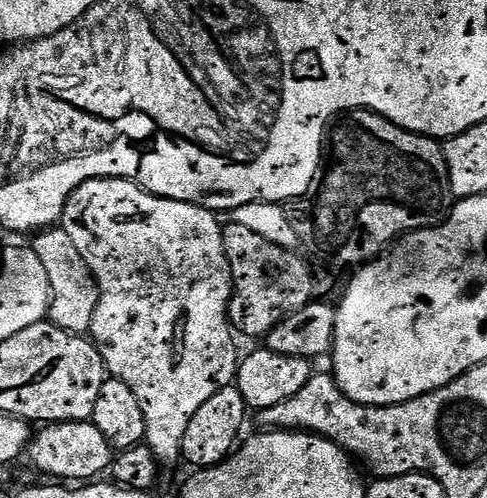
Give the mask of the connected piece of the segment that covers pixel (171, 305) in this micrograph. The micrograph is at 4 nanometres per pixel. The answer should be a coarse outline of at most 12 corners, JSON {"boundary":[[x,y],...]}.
{"boundary":[[93,178],[60,228],[145,445],[238,377],[215,211]]}

